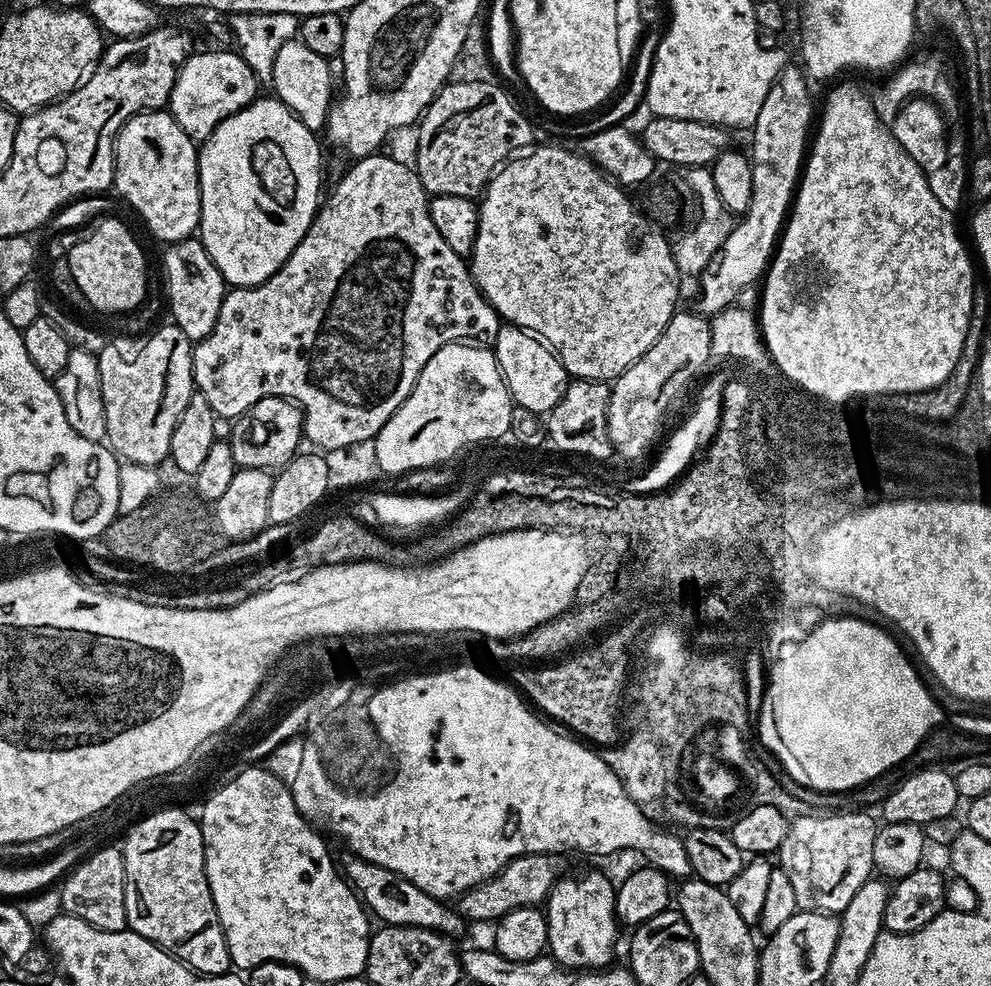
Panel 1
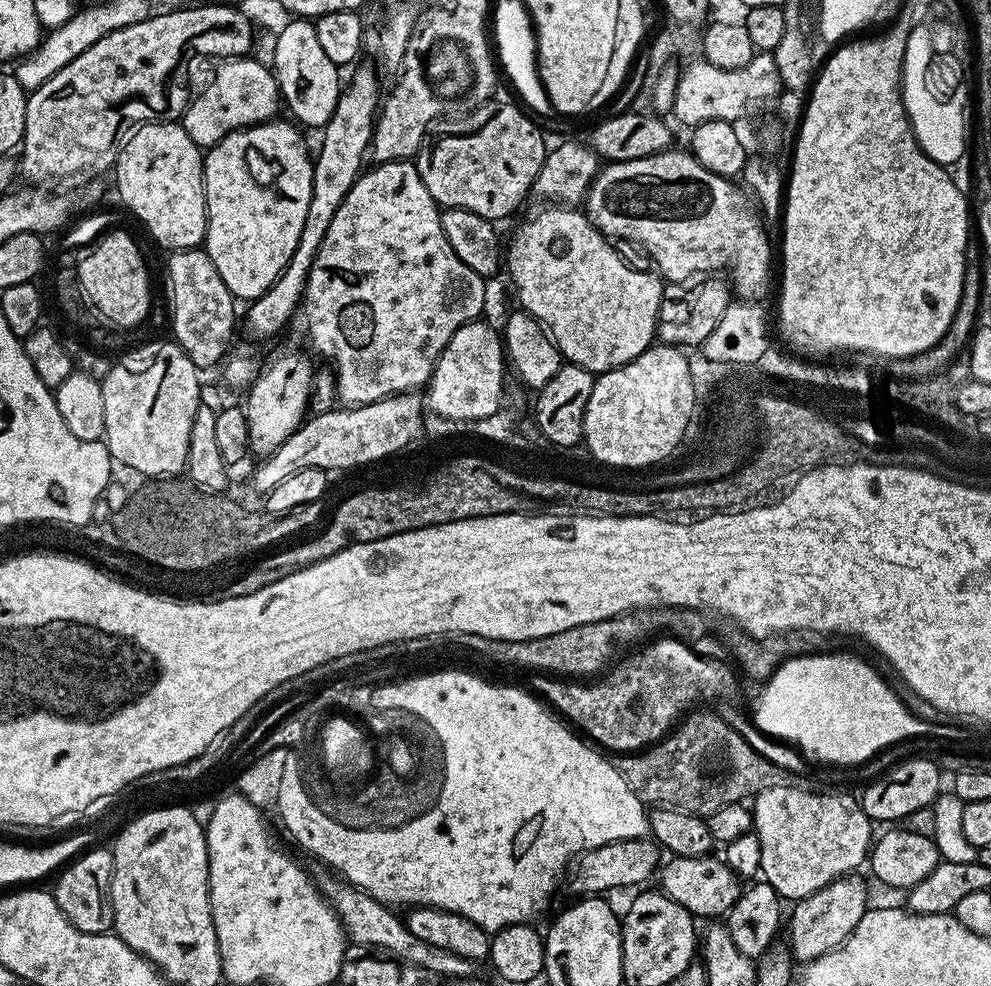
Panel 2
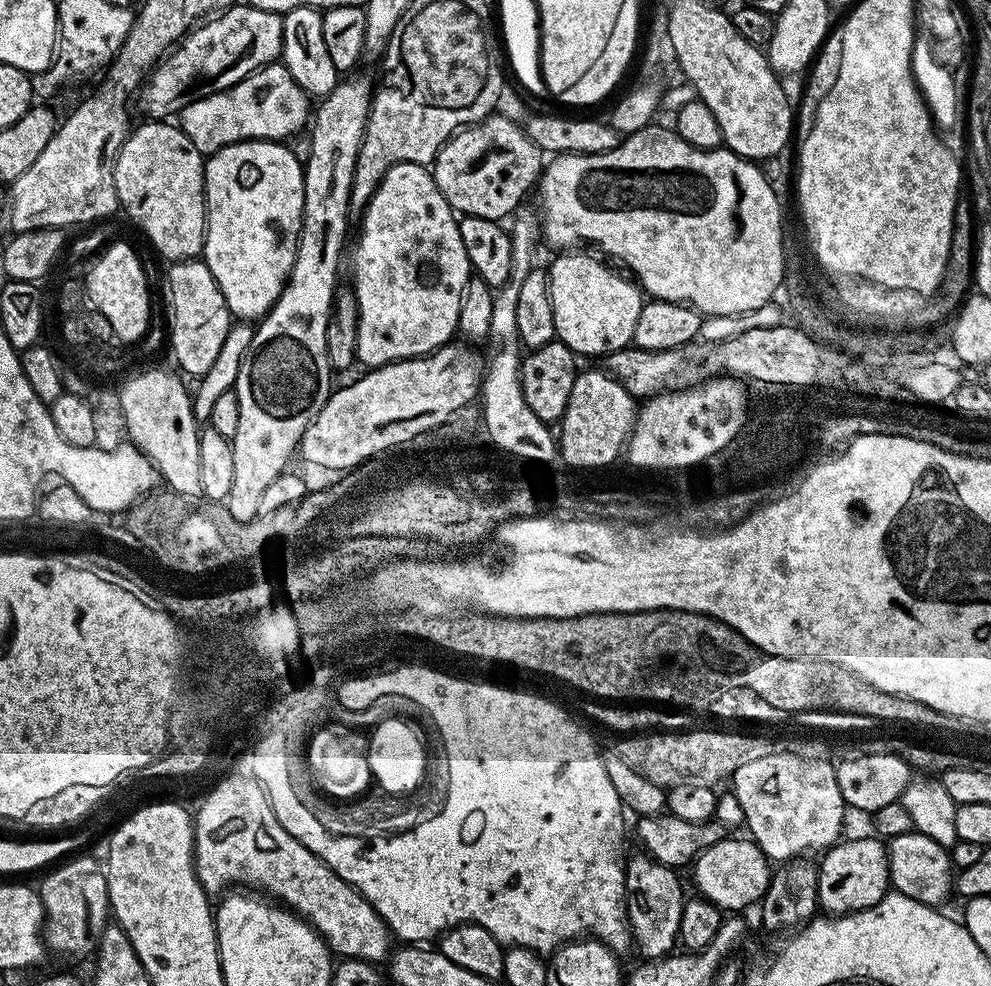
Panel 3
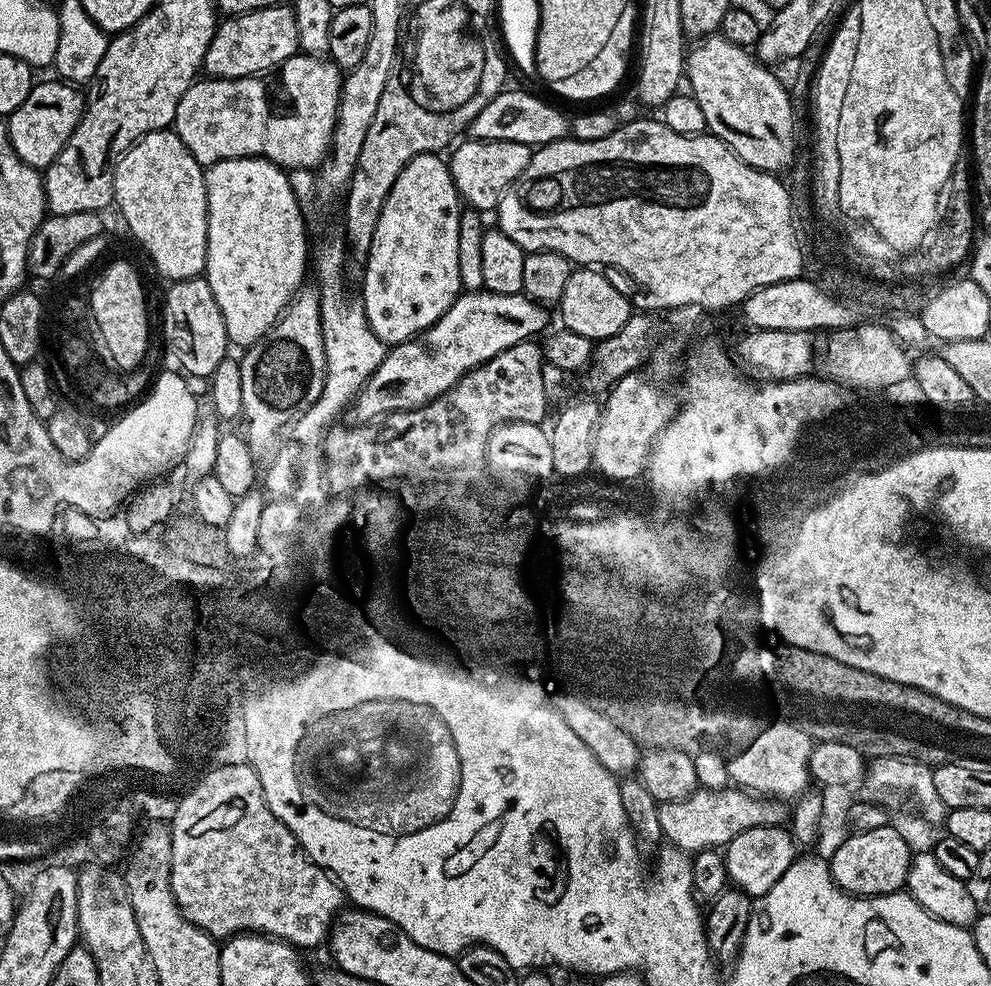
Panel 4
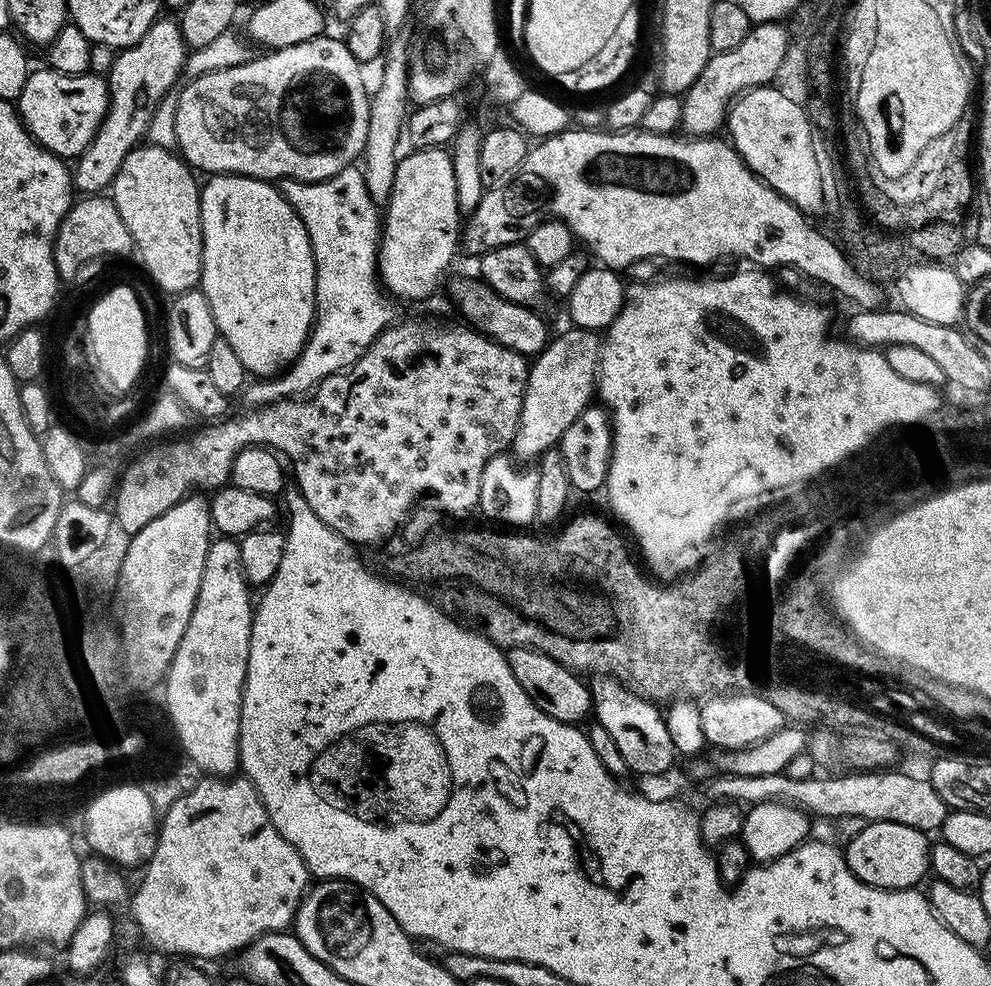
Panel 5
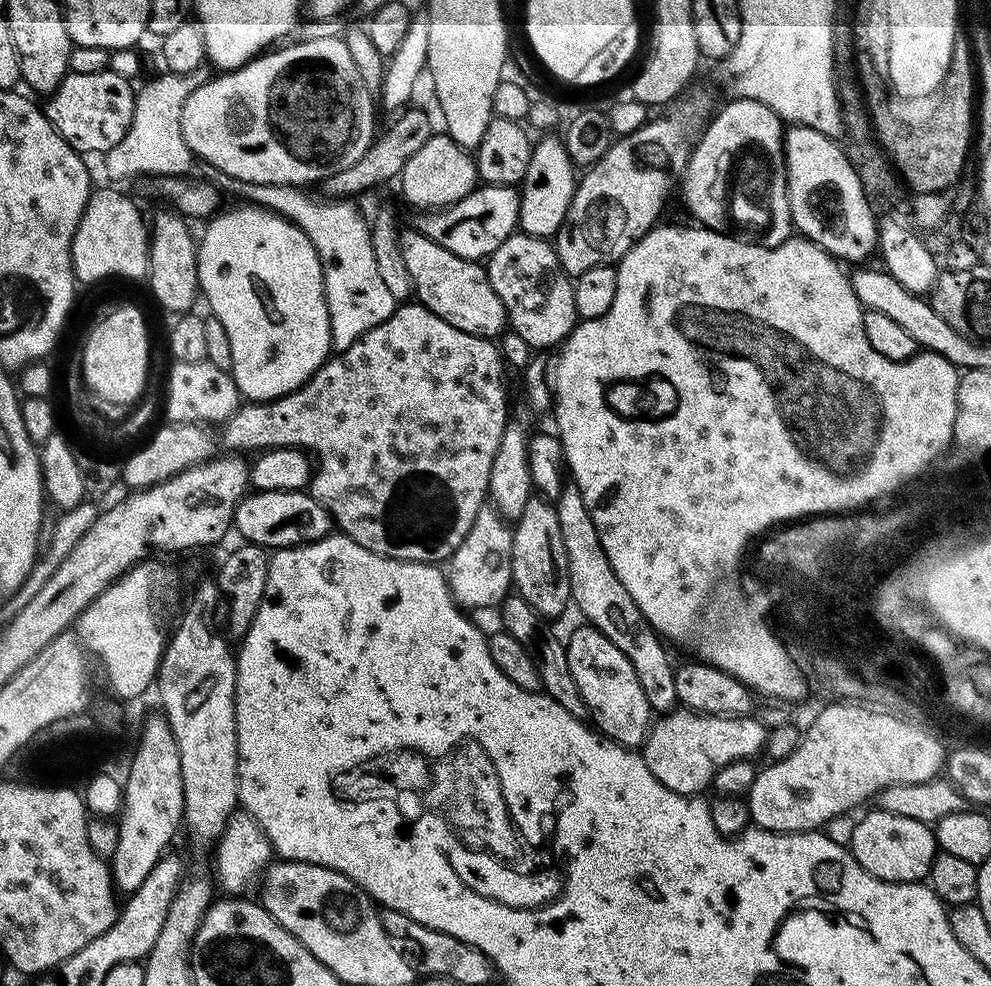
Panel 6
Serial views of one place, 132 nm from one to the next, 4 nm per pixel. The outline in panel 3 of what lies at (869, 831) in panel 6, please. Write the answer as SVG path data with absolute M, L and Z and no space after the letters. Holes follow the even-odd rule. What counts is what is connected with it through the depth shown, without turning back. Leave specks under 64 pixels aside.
M875 835L853 840L841 839L823 853L819 861L817 898L819 907L834 916L861 912L889 895L888 850L883 839Z

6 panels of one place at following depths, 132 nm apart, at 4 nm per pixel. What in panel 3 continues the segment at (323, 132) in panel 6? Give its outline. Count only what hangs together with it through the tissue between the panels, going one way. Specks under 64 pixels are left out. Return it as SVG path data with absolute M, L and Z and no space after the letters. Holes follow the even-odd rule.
M283 63L267 64L221 92L193 98L178 113L178 126L201 154L211 154L243 140L287 141L310 120L310 97Z

